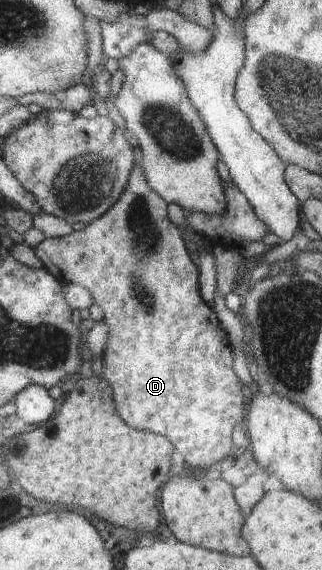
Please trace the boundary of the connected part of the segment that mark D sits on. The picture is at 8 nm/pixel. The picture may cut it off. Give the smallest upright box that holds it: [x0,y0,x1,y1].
[34,164,246,473]

